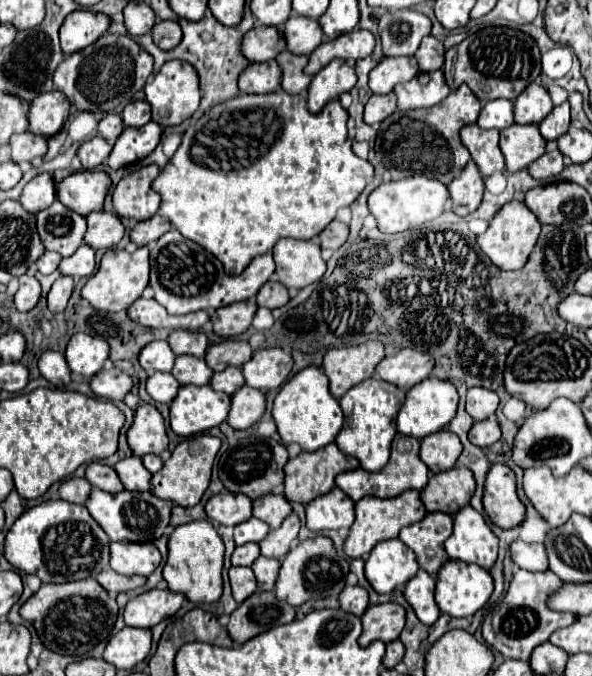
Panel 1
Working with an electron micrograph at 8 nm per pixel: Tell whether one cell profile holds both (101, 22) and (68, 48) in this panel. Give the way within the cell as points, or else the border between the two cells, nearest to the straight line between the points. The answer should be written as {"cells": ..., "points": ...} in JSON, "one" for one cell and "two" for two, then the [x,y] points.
{"cells":"one","points":[[87,25]]}

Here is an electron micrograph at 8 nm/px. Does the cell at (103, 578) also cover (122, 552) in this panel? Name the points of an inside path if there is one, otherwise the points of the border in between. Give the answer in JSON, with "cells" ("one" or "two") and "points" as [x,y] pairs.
{"cells":"two","points":[[110,569],[113,569],[115,572],[118,572],[119,574],[124,574],[125,576],[139,575],[147,577]]}

